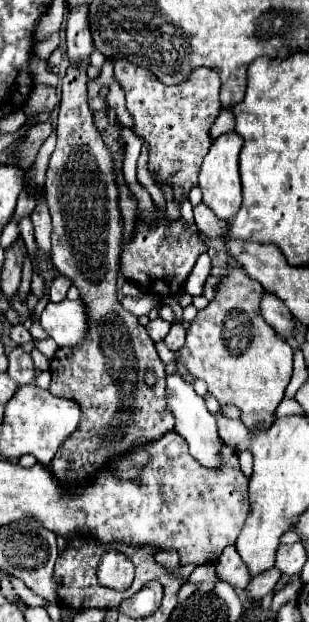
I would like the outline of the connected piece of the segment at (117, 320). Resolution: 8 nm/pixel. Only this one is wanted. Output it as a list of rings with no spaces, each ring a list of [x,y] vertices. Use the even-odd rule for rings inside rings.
[[[72,64],[62,80],[62,100],[60,100],[60,116],[58,116],[58,128],[56,128],[56,148],[50,156],[50,166],[48,166],[48,176],[46,176],[46,198],[48,198],[48,208],[52,216],[52,248],[50,248],[50,258],[56,270],[70,278],[72,284],[80,290],[80,298],[88,306],[88,316],[90,316],[90,334],[88,342],[80,344],[78,348],[60,348],[56,356],[50,362],[50,374],[52,374],[52,384],[50,392],[60,398],[72,398],[80,404],[82,408],[82,420],[76,428],[76,432],[70,434],[70,438],[60,446],[56,452],[56,458],[48,466],[52,474],[64,486],[72,486],[74,482],[84,480],[90,476],[94,470],[100,470],[104,462],[112,460],[118,454],[128,452],[132,446],[138,446],[142,442],[150,442],[160,438],[162,434],[170,432],[174,428],[174,418],[172,412],[166,406],[164,400],[164,384],[166,384],[166,372],[164,372],[164,362],[160,360],[156,346],[152,338],[148,336],[146,328],[138,322],[136,316],[126,312],[118,298],[116,298],[116,272],[118,272],[118,256],[120,256],[120,210],[116,204],[118,190],[114,182],[114,166],[110,152],[102,140],[102,134],[94,122],[94,114],[88,106],[88,96],[86,96],[86,66],[84,64]],[[142,362],[142,406],[130,408],[122,402],[120,394],[120,382],[128,380],[128,372],[136,370]],[[146,370],[152,370],[156,376],[154,386],[146,386],[144,374]]]

